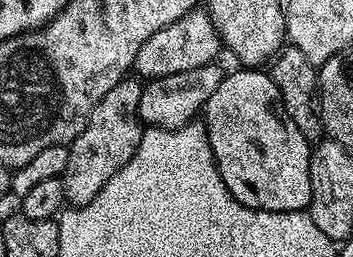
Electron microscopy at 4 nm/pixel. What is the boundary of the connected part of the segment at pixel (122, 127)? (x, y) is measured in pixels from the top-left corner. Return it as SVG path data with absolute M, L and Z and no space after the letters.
M137 76L123 77L116 87L112 87L112 91L108 91L108 95L104 95L104 99L100 99L100 103L96 103L80 135L70 142L68 167L61 178L64 195L71 206L92 203L104 183L108 183L108 179L112 179L112 175L116 175L116 171L120 171L120 167L132 159L144 132L137 115L142 87L143 82Z

